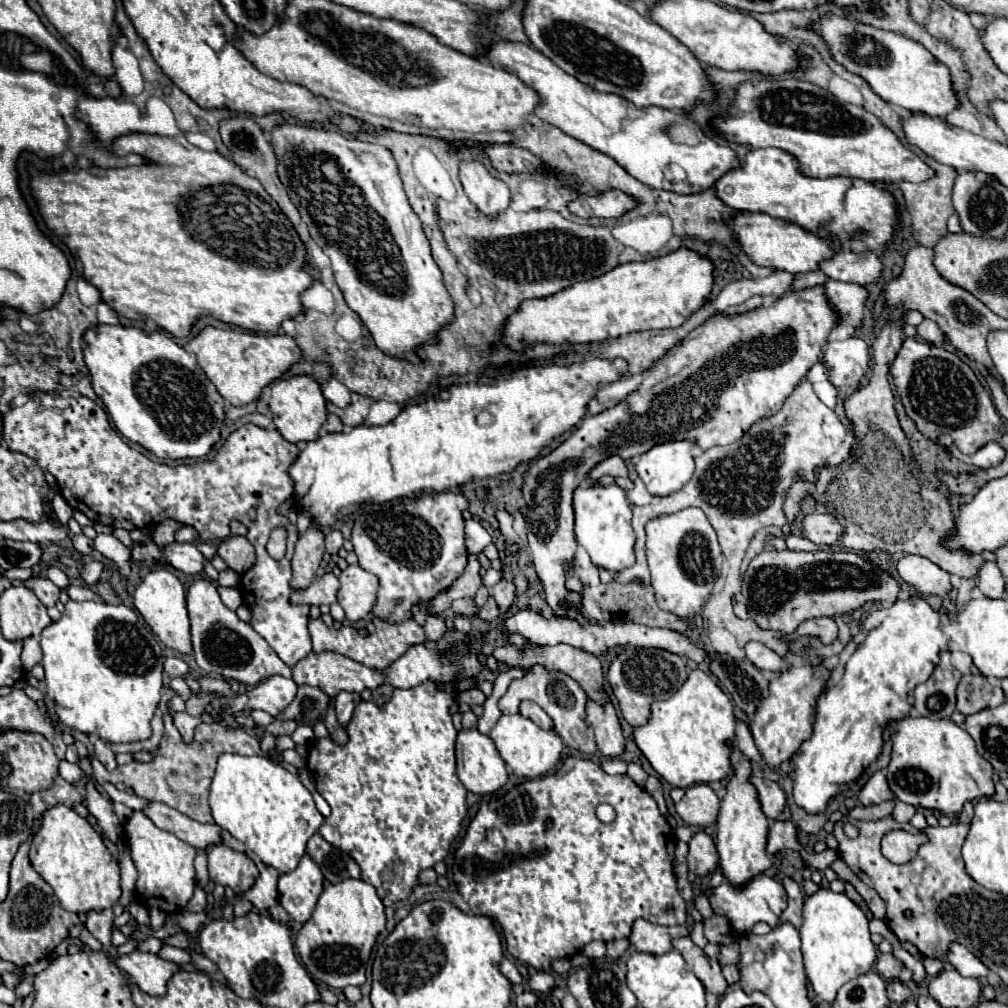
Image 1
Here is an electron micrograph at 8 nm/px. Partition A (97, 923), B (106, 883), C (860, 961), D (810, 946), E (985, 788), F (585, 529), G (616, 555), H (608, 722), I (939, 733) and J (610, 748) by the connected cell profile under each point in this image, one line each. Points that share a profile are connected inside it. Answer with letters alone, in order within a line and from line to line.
A
B
C D
E I
F G
H J

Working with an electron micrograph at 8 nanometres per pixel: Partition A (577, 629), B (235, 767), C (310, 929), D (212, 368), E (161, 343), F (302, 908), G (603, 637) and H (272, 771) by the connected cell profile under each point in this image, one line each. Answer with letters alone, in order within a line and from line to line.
A G
B H
C
D
E
F

